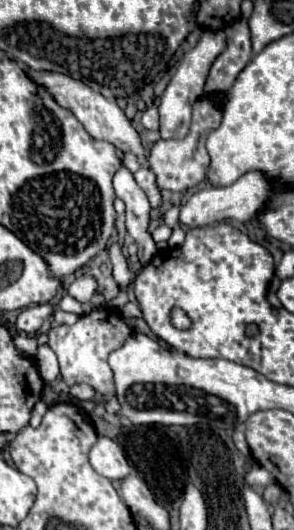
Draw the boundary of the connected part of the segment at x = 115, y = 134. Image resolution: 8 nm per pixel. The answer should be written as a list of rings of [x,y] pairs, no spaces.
[[[24,66],[24,70],[28,72],[28,76],[30,76],[34,82],[46,86],[58,104],[62,104],[64,108],[72,110],[74,116],[84,124],[84,128],[88,130],[90,136],[114,144],[114,146],[120,148],[124,154],[134,154],[142,166],[148,162],[148,156],[146,156],[146,152],[144,152],[144,146],[142,146],[142,140],[140,140],[138,132],[134,130],[134,126],[128,122],[128,118],[124,116],[124,112],[120,110],[120,106],[118,106],[114,100],[104,98],[102,94],[90,90],[88,86],[84,86],[84,84],[78,82],[78,80],[72,80],[70,76],[56,74],[56,72],[36,72],[36,70],[30,70],[28,66]]]

